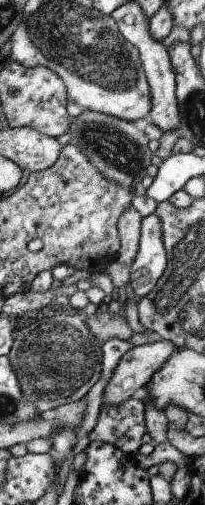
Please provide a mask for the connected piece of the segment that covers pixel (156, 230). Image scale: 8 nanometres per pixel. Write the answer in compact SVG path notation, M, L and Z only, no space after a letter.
M157 214L142 218L139 250L130 266L130 283L136 300L153 291L167 268L166 250L161 236L161 220Z

